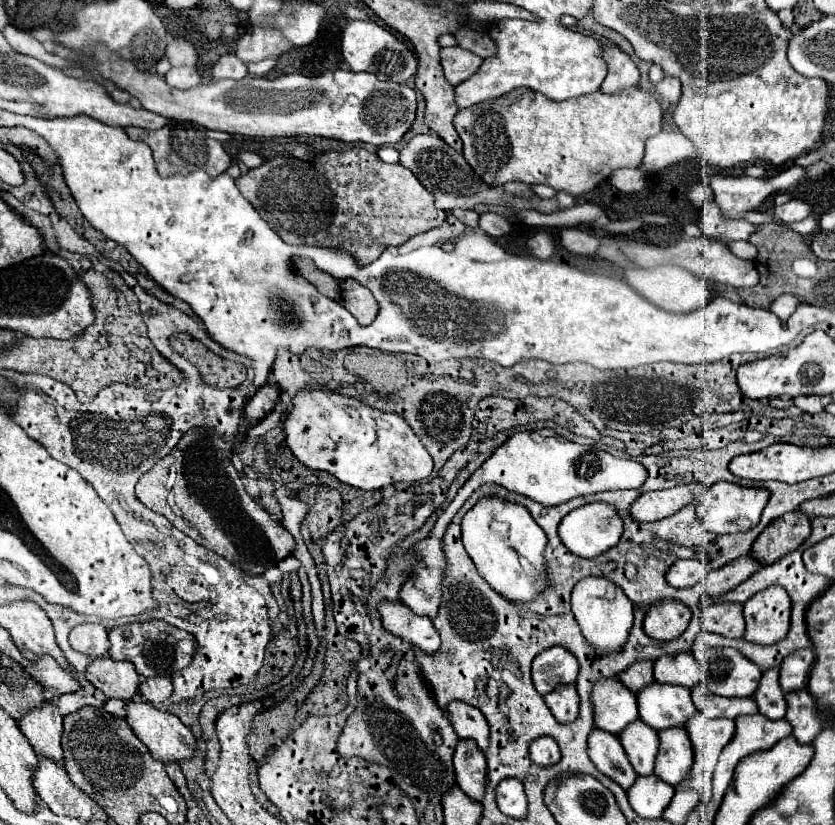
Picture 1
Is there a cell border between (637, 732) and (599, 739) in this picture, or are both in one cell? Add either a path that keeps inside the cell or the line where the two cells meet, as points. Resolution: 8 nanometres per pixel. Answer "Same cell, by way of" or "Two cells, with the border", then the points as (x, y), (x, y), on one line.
Two cells, with the border (618, 735), (622, 747), (625, 749), (627, 758), (629, 759), (629, 762), (631, 762), (631, 764), (633, 765), (634, 771), (637, 772), (638, 775)

